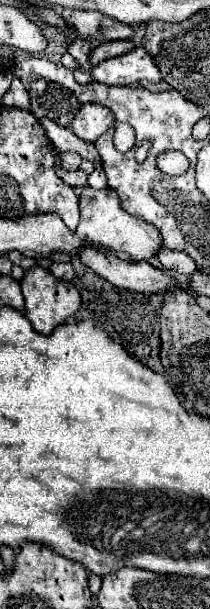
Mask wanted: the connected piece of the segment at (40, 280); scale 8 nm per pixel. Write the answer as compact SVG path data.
M34 267L28 269L24 279L20 281L22 285L22 293L26 299L26 307L24 307L24 315L28 317L28 321L32 323L32 327L42 333L42 335L50 335L58 325L66 323L82 305L80 293L76 287L68 285L68 283L60 283L52 277L50 271L42 269L42 267Z

